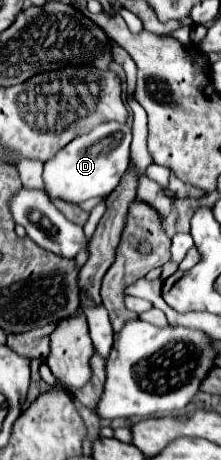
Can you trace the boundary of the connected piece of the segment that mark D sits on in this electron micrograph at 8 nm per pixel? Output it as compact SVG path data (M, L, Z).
M106 121L96 125L90 133L84 133L70 141L54 159L44 163L44 183L52 197L60 197L68 203L82 203L92 197L110 195L128 167L132 131L126 123Z

